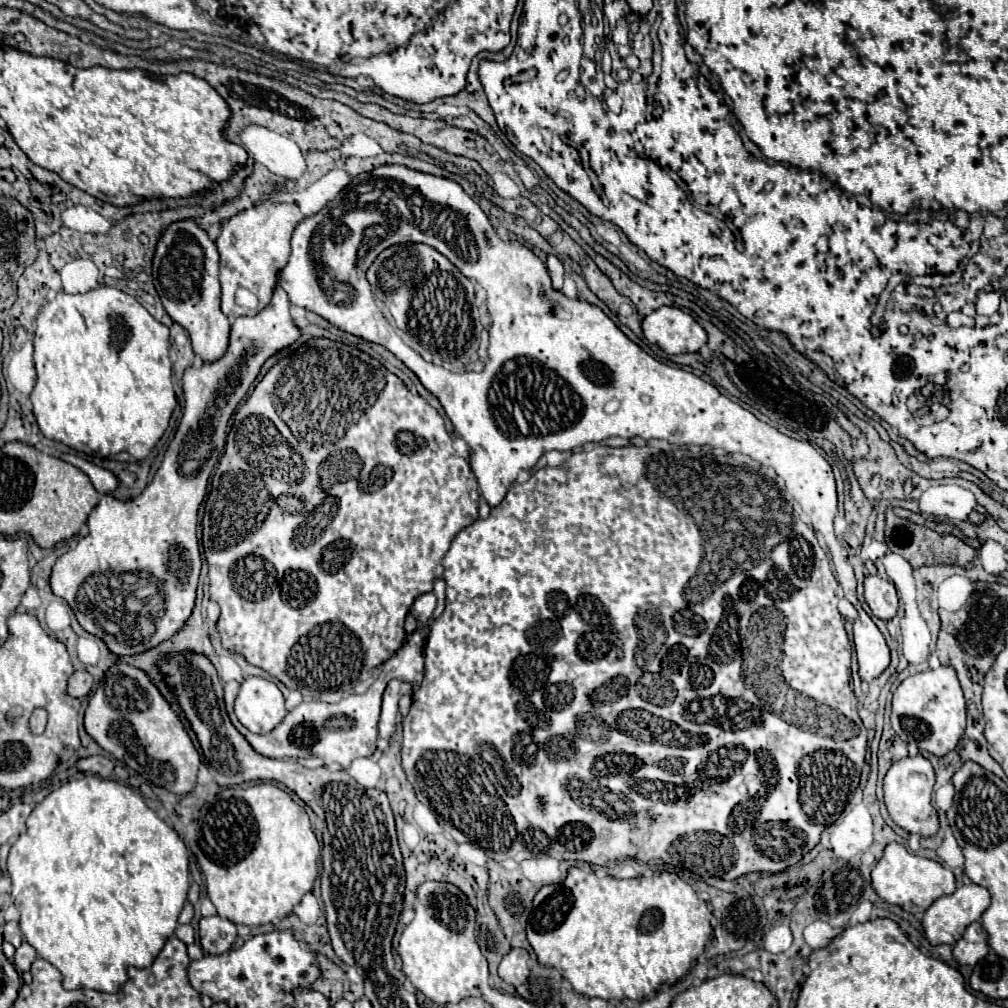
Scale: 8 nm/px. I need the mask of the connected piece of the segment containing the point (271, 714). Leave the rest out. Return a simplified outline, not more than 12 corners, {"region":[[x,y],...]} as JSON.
{"region":[[250,676],[234,712],[250,732],[268,734],[286,716],[274,682]]}

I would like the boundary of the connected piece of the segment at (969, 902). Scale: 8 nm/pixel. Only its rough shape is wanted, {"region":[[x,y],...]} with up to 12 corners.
{"region":[[978,884],[958,886],[922,916],[932,946],[956,944],[980,920],[990,894]]}

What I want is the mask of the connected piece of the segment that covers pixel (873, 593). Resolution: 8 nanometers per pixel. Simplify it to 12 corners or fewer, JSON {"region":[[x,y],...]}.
{"region":[[880,576],[864,580],[866,604],[880,620],[898,610],[894,584]]}

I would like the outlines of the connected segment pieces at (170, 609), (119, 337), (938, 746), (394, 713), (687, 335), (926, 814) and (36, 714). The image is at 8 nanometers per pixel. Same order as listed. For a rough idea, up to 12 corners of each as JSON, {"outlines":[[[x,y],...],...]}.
{"outlines":[[[274,288],[184,370],[154,480],[104,494],[54,594],[112,654],[172,638],[228,420],[302,332]],[[134,296],[38,314],[46,438],[138,462],[176,396],[170,330]],[[952,666],[918,672],[892,698],[892,728],[938,758],[966,704]],[[390,680],[382,696],[380,738],[398,726],[400,680]],[[662,306],[642,320],[648,342],[668,354],[698,352],[706,330]],[[922,754],[884,776],[892,822],[922,838],[938,832],[934,768]],[[34,710],[30,730],[42,734],[46,726],[46,712]]]}

